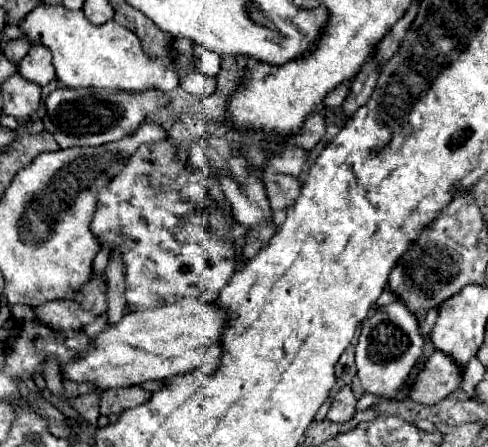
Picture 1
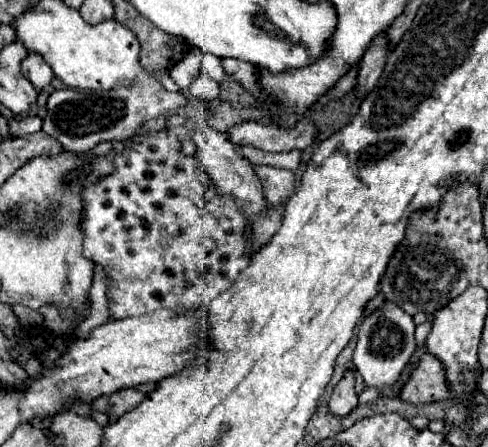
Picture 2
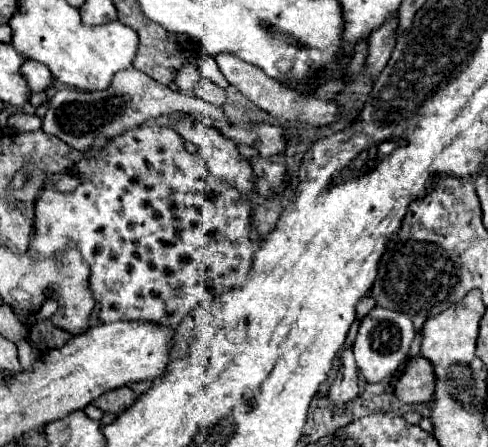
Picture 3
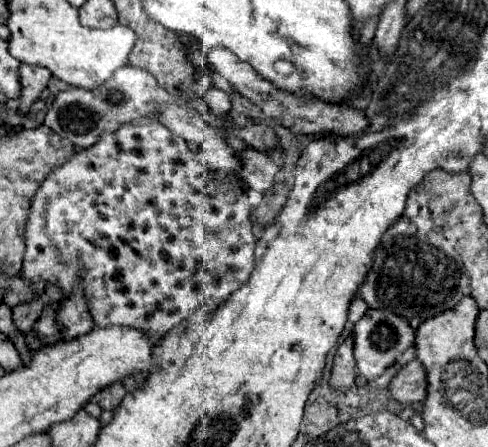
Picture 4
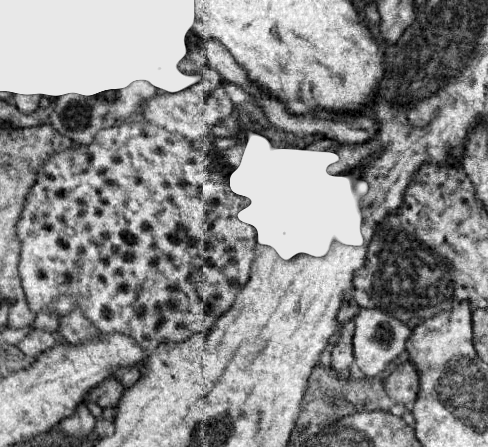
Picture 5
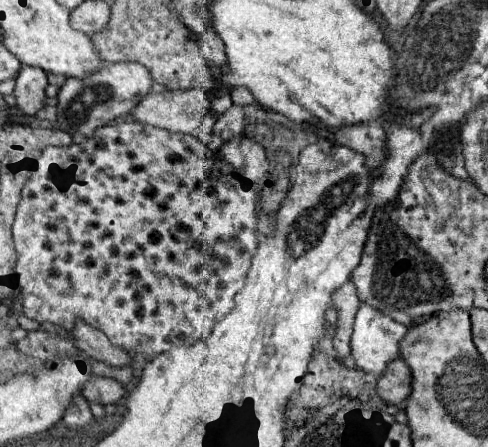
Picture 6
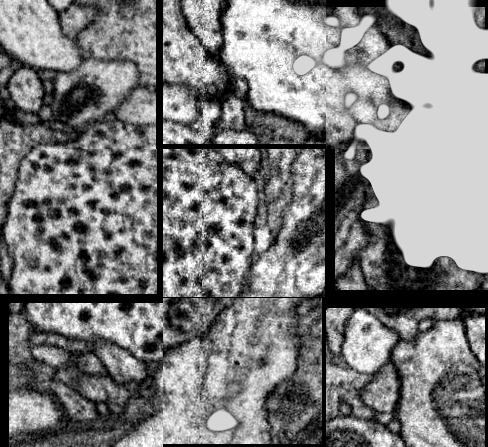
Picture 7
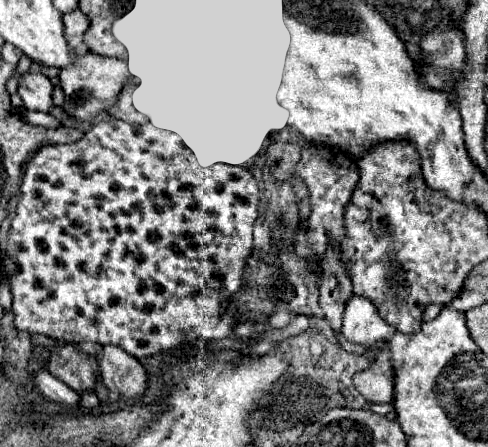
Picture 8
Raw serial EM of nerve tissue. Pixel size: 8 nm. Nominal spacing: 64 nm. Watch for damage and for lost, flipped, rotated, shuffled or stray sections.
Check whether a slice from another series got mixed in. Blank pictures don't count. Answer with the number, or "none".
none

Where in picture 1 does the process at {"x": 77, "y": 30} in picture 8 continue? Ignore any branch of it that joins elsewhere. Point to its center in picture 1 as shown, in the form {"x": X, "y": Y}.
{"x": 97, "y": 9}

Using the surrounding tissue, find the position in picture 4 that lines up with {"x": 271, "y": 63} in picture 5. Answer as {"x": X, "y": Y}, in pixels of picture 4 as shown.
{"x": 271, "y": 63}

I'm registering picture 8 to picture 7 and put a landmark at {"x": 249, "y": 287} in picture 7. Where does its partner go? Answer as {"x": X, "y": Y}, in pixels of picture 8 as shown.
{"x": 250, "y": 289}

